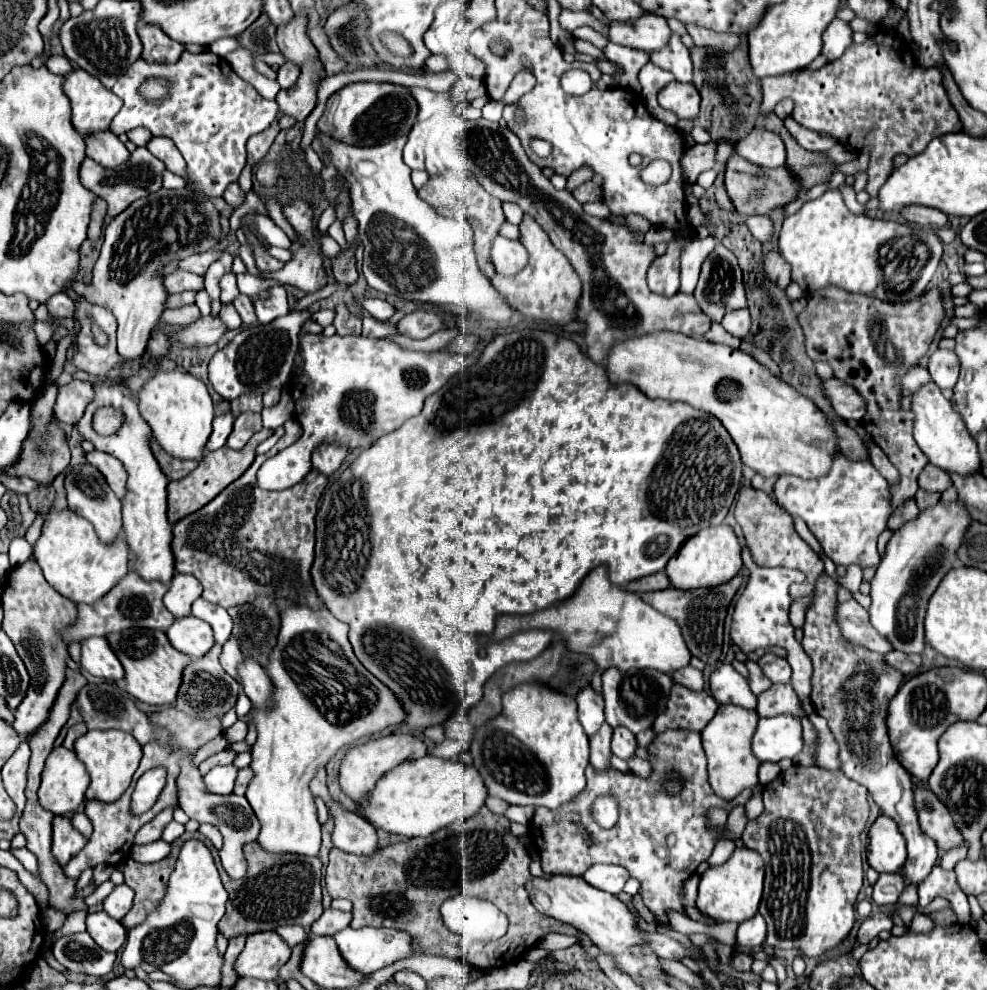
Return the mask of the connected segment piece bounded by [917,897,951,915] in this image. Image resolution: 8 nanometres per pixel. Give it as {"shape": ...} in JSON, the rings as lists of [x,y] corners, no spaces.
{"shape":[[[937,897],[932,903],[930,903],[926,907],[918,906],[917,911],[925,915],[930,915],[933,912],[936,912],[938,910],[944,909],[947,907],[951,907],[951,903],[942,897]]]}

